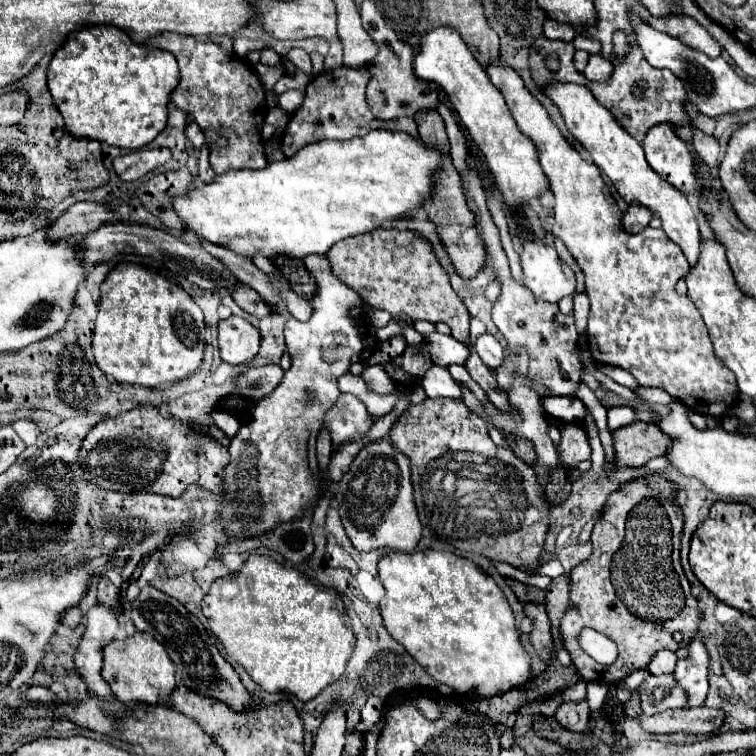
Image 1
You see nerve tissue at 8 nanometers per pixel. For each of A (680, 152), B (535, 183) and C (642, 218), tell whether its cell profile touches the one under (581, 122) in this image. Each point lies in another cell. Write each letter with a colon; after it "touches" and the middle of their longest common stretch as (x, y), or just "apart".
A: touches (659, 174)
B: apart
C: touches (643, 207)

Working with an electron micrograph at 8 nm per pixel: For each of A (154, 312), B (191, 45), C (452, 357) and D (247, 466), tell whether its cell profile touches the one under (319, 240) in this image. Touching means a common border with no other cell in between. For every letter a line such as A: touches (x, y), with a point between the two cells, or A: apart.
A: apart
B: touches (232, 169)
C: apart
D: touches (313, 254)

